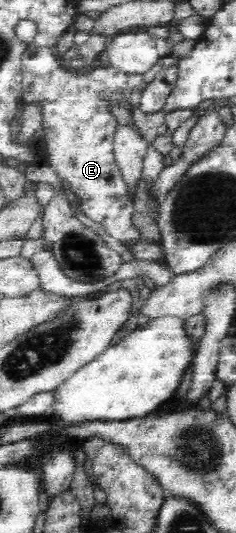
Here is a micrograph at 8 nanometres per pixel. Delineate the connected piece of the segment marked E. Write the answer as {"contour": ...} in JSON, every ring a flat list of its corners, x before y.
{"contour":[[36,48,26,50,22,54,21,61,21,106,38,103,42,109,42,128,45,131,44,138,48,153,48,167,51,171,69,184,71,192,78,198,81,210,96,224,100,224,106,234,122,244,128,252,134,250,141,234,134,226,132,212,134,212,134,200,130,198,126,181,120,173,120,168,115,164,113,151,114,132,118,128,115,117,110,108,117,105,117,101,127,100,136,86,140,86,142,75,124,74,118,72,112,65,98,66,90,72,84,70,70,72,58,62,58,57,53,48]]}

